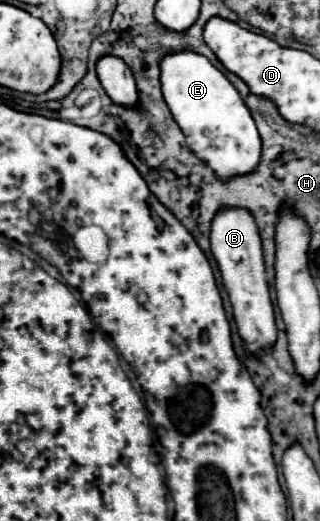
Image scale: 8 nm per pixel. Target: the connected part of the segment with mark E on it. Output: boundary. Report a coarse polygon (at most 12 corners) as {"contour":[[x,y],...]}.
{"contour":[[202,54],[160,62],[190,150],[220,180],[258,168],[262,142]]}

